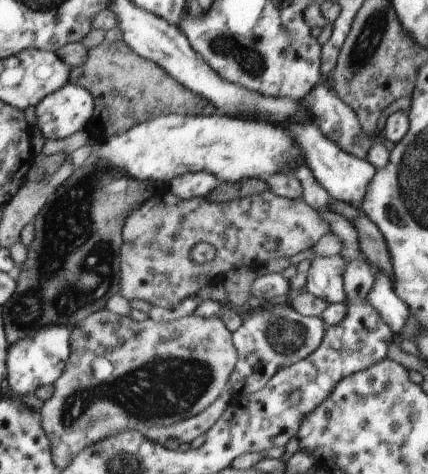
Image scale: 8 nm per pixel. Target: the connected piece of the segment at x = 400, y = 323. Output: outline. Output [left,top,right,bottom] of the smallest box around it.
[366,269,409,336]

